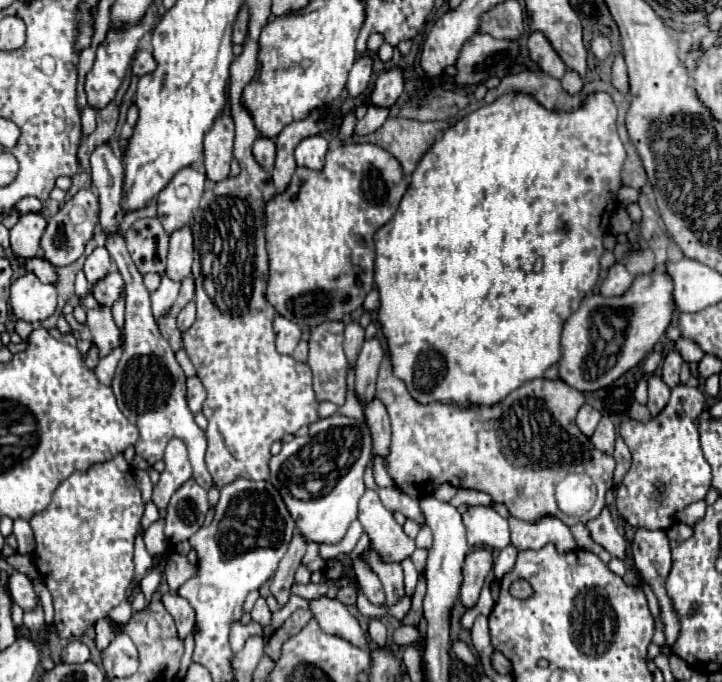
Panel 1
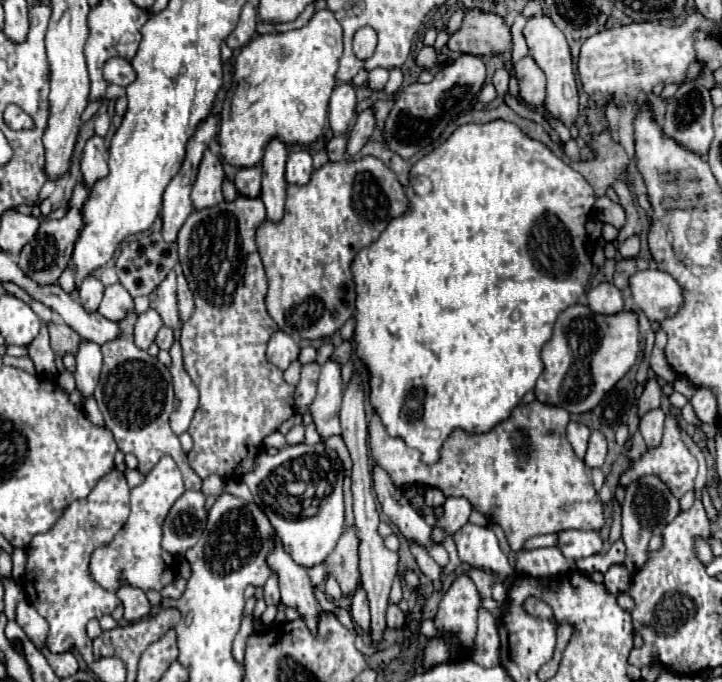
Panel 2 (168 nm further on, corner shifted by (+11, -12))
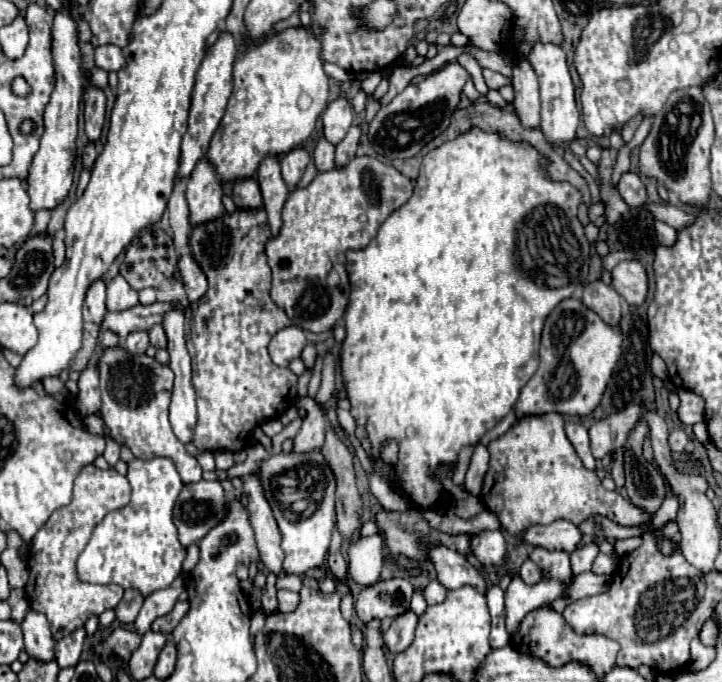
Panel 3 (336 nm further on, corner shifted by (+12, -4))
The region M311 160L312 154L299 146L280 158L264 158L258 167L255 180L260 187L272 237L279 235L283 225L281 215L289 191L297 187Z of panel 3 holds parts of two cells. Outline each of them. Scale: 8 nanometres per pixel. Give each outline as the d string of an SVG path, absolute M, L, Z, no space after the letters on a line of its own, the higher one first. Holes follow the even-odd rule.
M302 146L293 148L288 154L281 155L279 161L284 183L291 189L297 187L311 160L312 154Z
M268 156L258 167L255 174L263 198L263 209L266 211L272 237L278 236L282 223L282 210L291 188L284 183L281 176L279 158Z

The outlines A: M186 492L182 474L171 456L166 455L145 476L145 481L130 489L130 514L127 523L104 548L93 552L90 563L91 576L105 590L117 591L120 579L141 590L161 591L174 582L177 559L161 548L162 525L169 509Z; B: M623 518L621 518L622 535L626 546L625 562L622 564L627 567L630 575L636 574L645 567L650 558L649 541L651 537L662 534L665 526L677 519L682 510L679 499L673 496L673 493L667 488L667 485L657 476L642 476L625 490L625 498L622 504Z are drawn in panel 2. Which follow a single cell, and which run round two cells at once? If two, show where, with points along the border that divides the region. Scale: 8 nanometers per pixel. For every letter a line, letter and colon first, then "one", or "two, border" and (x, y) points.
A: one
B: one

